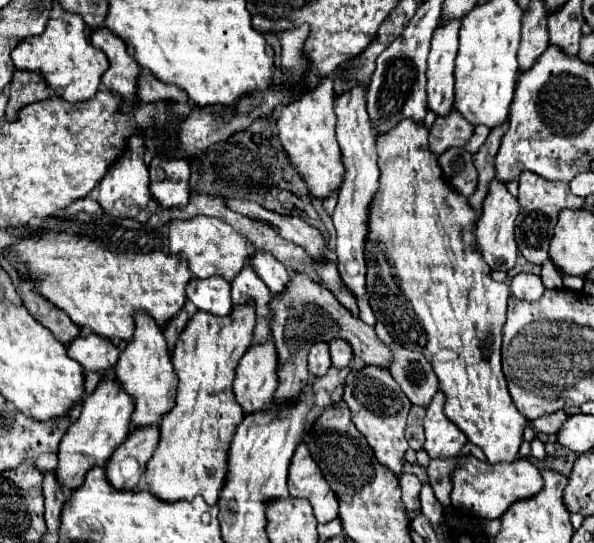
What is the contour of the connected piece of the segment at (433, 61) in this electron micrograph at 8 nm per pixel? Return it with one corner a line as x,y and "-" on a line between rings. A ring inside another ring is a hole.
459,20
441,24
431,42
427,58
427,108
435,116
447,116
453,110
453,68
459,44

